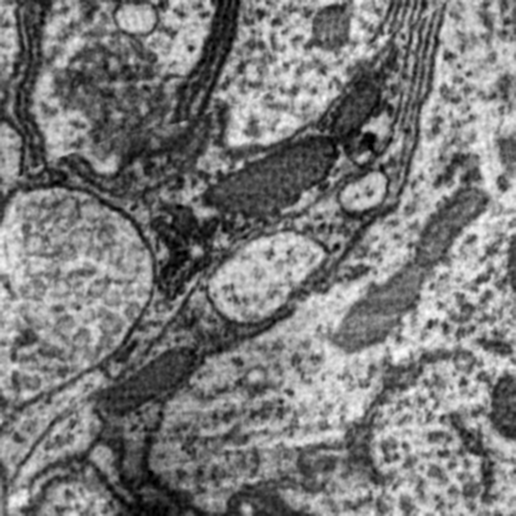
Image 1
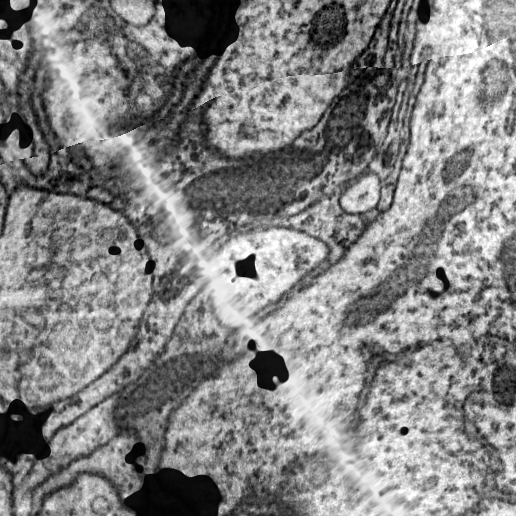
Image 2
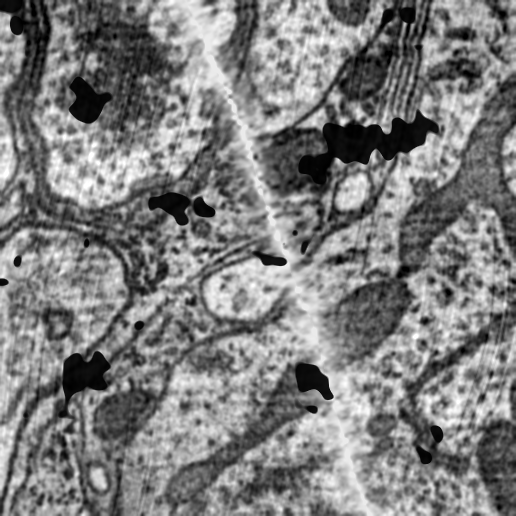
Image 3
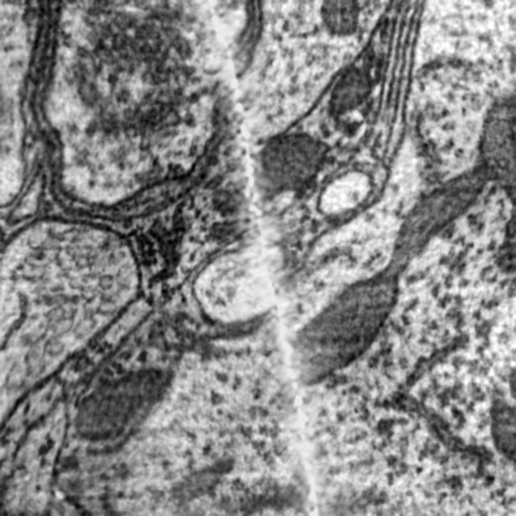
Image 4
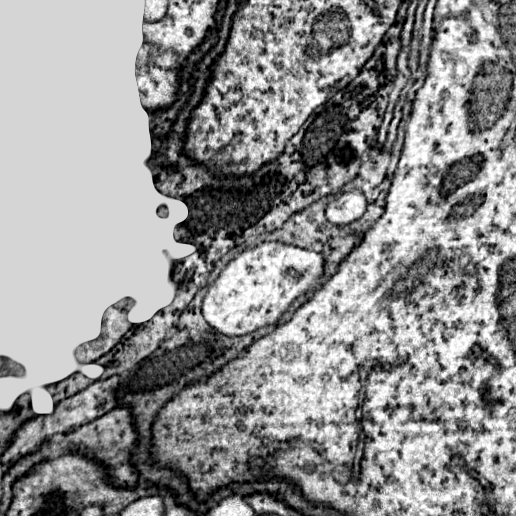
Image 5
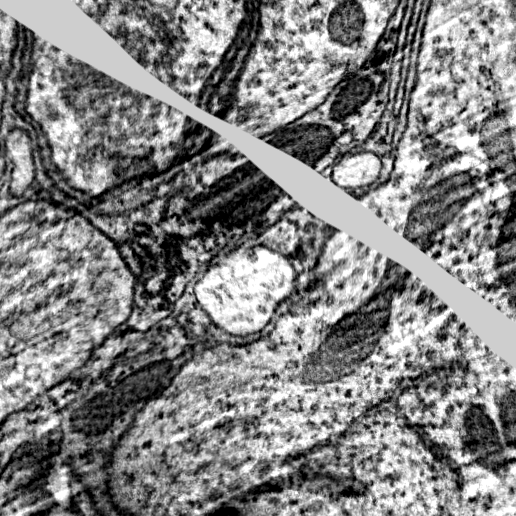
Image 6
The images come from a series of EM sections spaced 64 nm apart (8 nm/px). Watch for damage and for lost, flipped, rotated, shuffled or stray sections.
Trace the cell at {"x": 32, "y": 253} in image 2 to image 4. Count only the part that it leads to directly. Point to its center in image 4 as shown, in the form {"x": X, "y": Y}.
{"x": 67, "y": 278}

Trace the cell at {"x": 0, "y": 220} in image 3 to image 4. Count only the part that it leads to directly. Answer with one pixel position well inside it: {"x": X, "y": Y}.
{"x": 30, "y": 201}

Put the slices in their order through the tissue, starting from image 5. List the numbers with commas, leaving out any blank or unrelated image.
5, 2, 1, 6, 4, 3

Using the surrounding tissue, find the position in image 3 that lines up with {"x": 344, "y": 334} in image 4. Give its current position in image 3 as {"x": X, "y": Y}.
{"x": 352, "y": 333}

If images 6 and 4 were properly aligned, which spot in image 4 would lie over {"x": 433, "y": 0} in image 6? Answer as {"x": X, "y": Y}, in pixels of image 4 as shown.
{"x": 427, "y": 6}

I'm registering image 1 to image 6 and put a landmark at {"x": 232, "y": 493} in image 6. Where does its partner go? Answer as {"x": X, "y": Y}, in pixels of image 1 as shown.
{"x": 258, "y": 485}

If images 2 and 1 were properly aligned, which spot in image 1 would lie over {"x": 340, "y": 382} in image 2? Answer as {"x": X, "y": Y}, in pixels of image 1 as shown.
{"x": 355, "y": 389}

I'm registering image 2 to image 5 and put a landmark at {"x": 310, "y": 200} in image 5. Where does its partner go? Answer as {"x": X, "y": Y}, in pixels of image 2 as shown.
{"x": 328, "y": 193}

